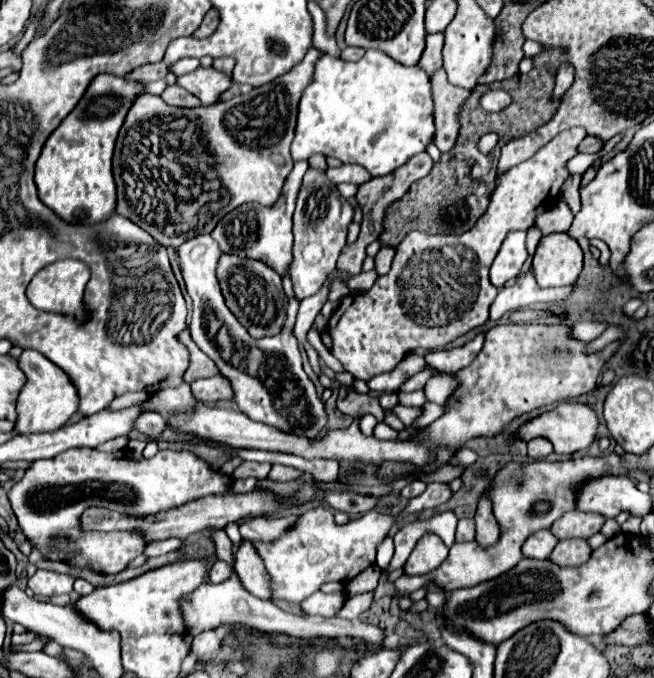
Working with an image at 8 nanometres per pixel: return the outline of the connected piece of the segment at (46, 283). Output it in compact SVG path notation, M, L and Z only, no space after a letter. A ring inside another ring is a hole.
M64 259L46 266L32 278L32 282L28 284L26 296L32 302L32 306L46 310L46 312L56 312L62 316L70 316L76 318L78 322L88 320L90 310L84 302L84 288L90 280L90 269L86 264L76 259Z

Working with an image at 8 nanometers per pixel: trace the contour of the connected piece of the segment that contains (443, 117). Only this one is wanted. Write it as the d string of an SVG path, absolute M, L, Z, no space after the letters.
M438 70L432 76L432 100L434 100L434 140L436 146L440 146L440 152L448 152L458 134L458 112L464 104L464 98L468 98L468 90L452 86L446 80L446 72Z

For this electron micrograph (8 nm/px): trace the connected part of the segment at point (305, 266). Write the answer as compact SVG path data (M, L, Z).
M308 170L294 210L294 258L290 264L290 278L294 282L294 294L298 300L318 294L330 272L336 268L336 260L346 246L348 232L348 228L340 224L340 212L342 202L336 184L328 182L326 174L316 174L316 170Z

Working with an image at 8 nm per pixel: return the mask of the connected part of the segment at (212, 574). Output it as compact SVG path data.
M216 560L216 562L214 562L214 566L212 566L212 570L208 572L208 582L212 582L212 584L218 584L218 582L222 582L224 578L228 578L228 574L230 574L230 570L228 570L228 564L226 564L226 562L220 562L220 560Z

